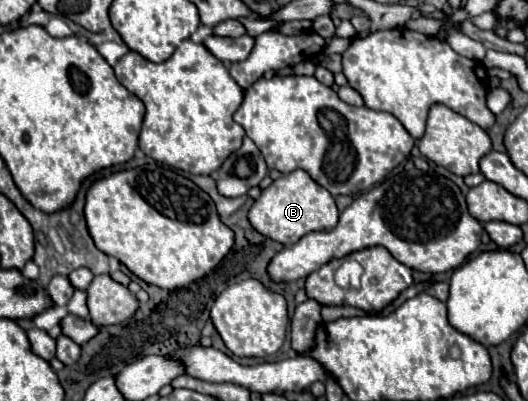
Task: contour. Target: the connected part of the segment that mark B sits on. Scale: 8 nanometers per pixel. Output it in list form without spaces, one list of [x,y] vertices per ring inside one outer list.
[[[294,170],[280,176],[268,188],[262,190],[260,198],[248,210],[248,220],[256,232],[280,242],[284,246],[298,242],[304,234],[314,230],[332,230],[338,224],[338,208],[332,194],[316,184],[304,170]]]

